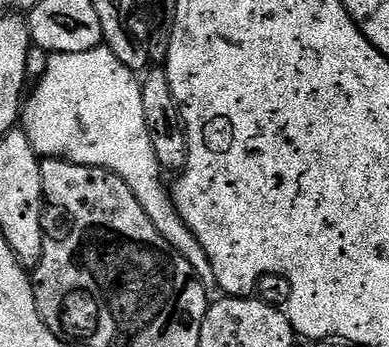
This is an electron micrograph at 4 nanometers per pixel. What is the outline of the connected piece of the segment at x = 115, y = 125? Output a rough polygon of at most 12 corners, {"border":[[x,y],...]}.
{"border":[[106,45],[51,53],[21,129],[40,157],[117,173],[225,296],[153,153],[141,83]]}

